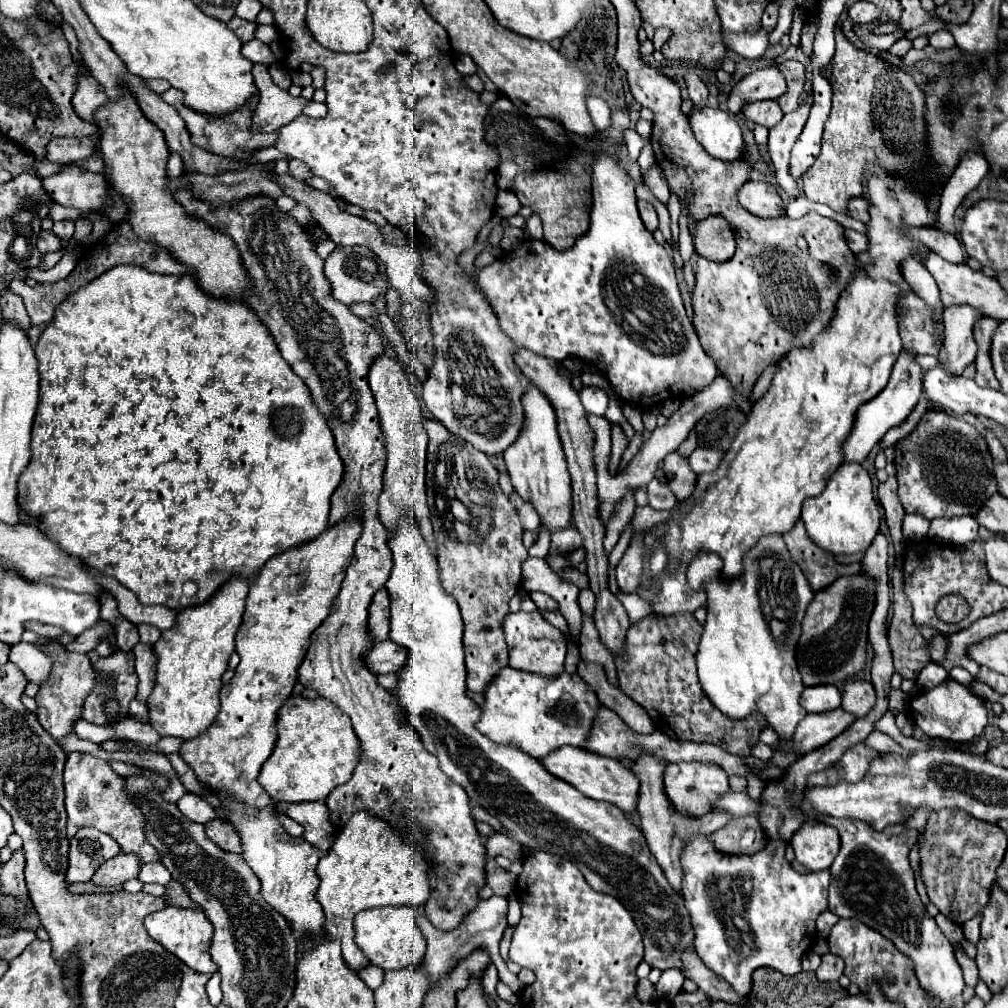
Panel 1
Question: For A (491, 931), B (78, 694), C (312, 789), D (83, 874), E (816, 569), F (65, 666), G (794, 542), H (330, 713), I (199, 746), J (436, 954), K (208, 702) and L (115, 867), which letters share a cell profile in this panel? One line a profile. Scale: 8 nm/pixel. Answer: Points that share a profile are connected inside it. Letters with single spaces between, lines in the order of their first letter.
A J
B F
C H
D
E G
I
K
L

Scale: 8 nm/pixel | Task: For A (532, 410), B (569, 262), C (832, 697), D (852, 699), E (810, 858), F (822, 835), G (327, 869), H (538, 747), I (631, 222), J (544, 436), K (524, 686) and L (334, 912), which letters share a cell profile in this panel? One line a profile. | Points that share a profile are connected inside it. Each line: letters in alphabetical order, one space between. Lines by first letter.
A J
B I
C
D
E F
G L
H K

